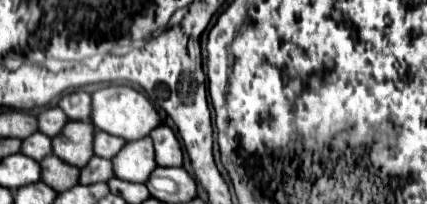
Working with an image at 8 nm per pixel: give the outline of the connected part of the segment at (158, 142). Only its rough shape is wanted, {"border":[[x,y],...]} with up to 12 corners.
{"border":[[169,126],[151,132],[159,166],[181,166],[183,150]]}

